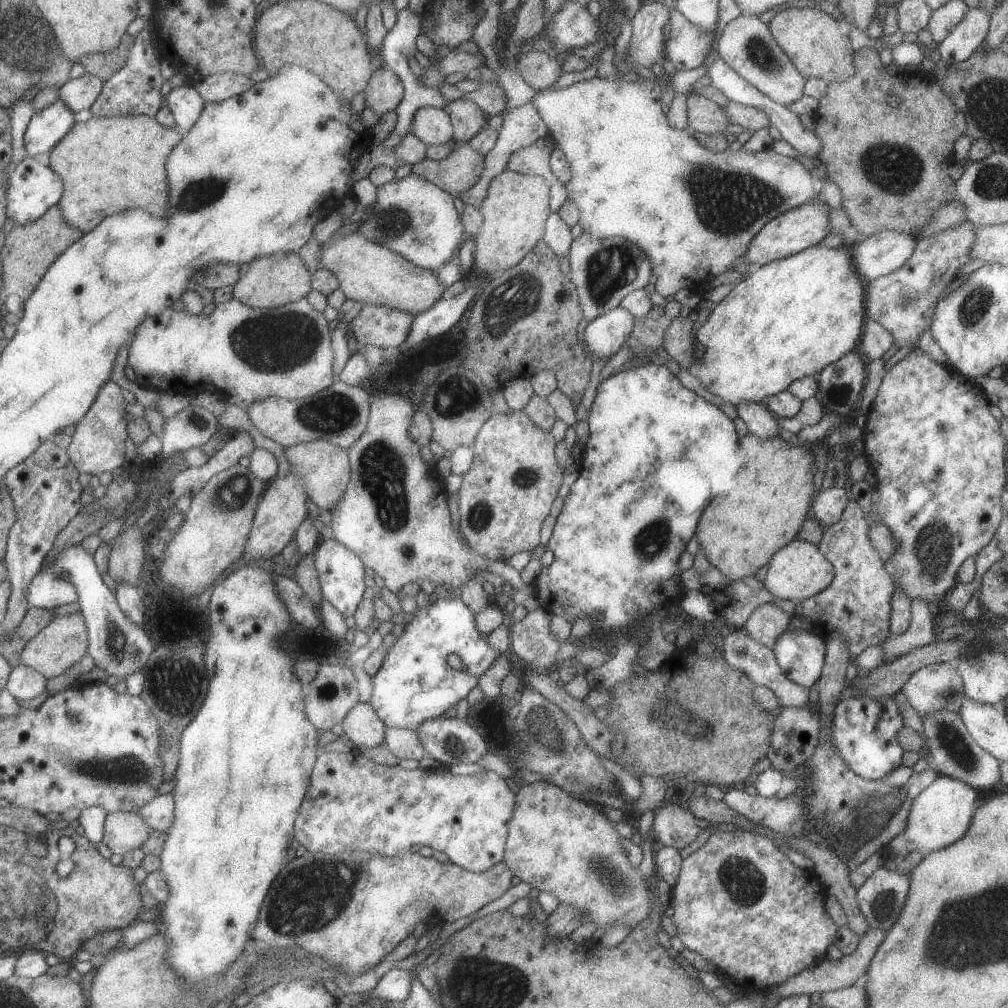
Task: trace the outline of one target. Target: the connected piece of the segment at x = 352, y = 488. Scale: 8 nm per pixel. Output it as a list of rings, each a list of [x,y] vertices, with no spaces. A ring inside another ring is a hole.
[[[381,390],[381,392],[372,392],[372,395],[374,400],[370,402],[367,426],[365,426],[363,434],[361,434],[361,436],[351,444],[351,447],[346,450],[350,470],[349,482],[347,482],[347,486],[345,486],[345,490],[343,490],[341,500],[339,500],[333,508],[328,509],[331,514],[331,520],[328,527],[331,530],[334,539],[341,542],[341,544],[348,550],[351,550],[359,560],[361,560],[364,568],[370,568],[374,574],[379,575],[387,590],[395,594],[395,596],[397,596],[397,592],[399,592],[405,584],[417,583],[419,578],[429,580],[432,587],[442,586],[446,589],[450,589],[451,587],[459,589],[463,584],[469,582],[469,580],[473,582],[480,581],[479,573],[485,569],[485,566],[487,566],[490,561],[485,558],[485,556],[473,552],[460,532],[457,532],[457,530],[451,526],[451,518],[446,504],[448,495],[444,488],[443,478],[440,478],[437,474],[434,463],[427,464],[427,462],[421,458],[419,455],[420,447],[415,444],[415,442],[409,438],[409,434],[407,434],[407,428],[411,426],[411,418],[413,418],[415,410],[413,404],[411,404],[411,400],[409,400],[407,396],[397,394],[397,392],[385,392],[385,390]]]

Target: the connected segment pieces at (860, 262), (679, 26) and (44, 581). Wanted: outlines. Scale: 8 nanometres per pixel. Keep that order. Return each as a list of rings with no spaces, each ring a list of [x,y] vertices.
[[[882,231],[850,245],[852,262],[859,278],[867,283],[898,270],[914,253],[915,235]]]
[[[671,5],[668,8],[671,32],[665,41],[666,71],[688,71],[699,67],[712,48],[713,34],[707,30],[703,34]]]
[[[40,571],[30,581],[26,600],[30,607],[53,609],[65,604],[77,603],[78,597],[69,580],[53,572]]]

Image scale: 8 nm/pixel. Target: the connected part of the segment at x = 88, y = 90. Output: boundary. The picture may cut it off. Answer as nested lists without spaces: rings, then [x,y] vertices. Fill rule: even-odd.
[[[85,73],[80,78],[69,79],[59,87],[58,98],[65,102],[65,106],[69,106],[73,113],[78,113],[91,107],[102,86],[103,82],[99,78]]]

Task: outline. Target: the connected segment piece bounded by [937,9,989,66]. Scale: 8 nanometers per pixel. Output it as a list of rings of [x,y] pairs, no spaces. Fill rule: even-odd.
[[[969,9],[950,30],[937,49],[941,61],[950,65],[965,60],[986,38],[988,14],[981,9]]]

